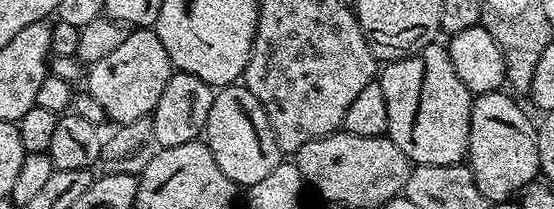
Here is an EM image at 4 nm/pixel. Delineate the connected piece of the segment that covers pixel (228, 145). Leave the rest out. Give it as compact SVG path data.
M241 83L227 84L215 91L212 110L208 110L208 122L204 133L204 143L210 147L216 158L216 166L228 174L235 186L249 186L261 182L276 170L280 163L280 149L276 134L268 122L264 106Z

